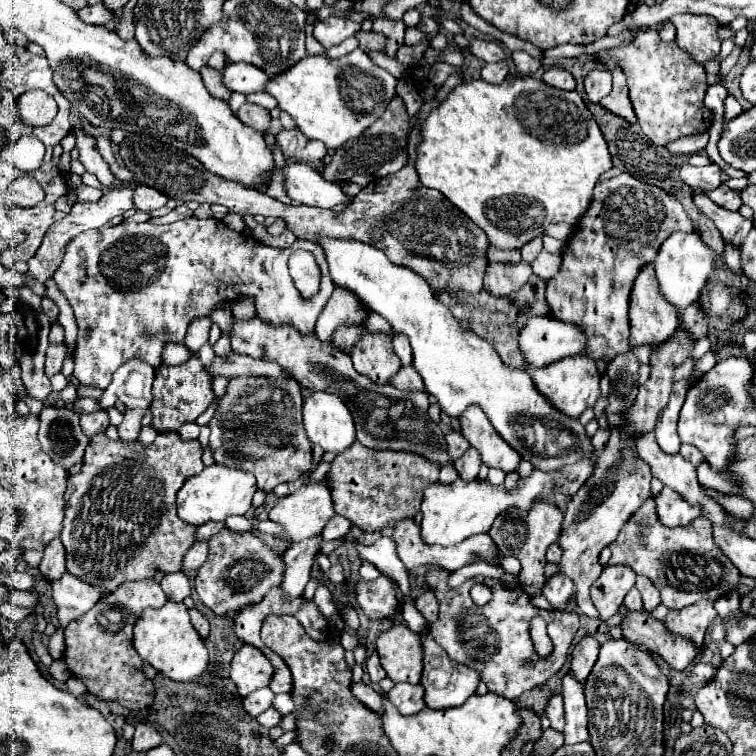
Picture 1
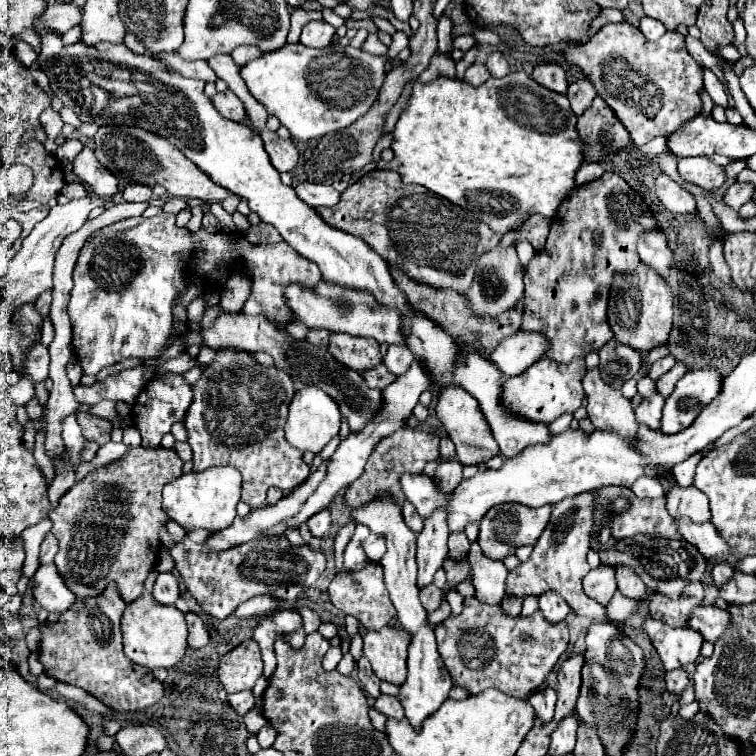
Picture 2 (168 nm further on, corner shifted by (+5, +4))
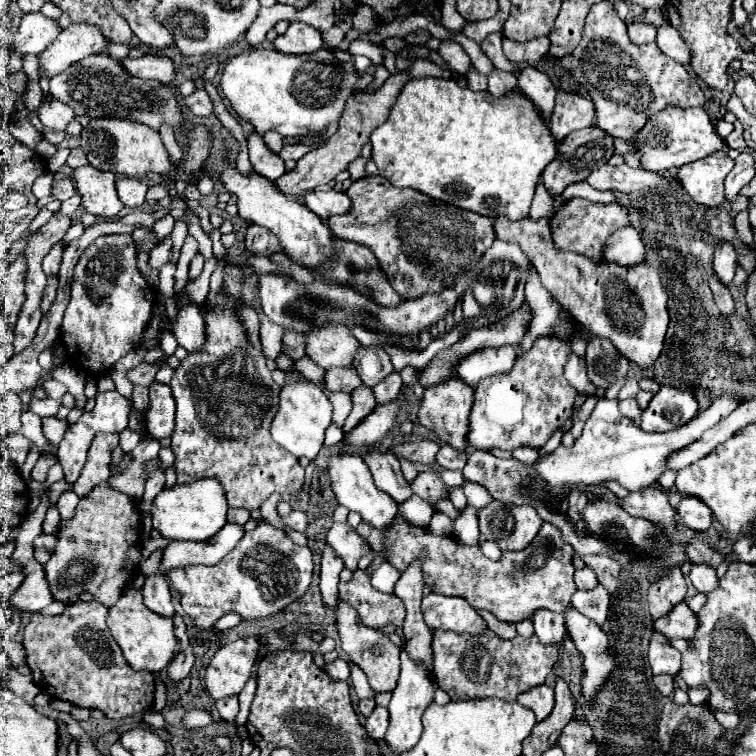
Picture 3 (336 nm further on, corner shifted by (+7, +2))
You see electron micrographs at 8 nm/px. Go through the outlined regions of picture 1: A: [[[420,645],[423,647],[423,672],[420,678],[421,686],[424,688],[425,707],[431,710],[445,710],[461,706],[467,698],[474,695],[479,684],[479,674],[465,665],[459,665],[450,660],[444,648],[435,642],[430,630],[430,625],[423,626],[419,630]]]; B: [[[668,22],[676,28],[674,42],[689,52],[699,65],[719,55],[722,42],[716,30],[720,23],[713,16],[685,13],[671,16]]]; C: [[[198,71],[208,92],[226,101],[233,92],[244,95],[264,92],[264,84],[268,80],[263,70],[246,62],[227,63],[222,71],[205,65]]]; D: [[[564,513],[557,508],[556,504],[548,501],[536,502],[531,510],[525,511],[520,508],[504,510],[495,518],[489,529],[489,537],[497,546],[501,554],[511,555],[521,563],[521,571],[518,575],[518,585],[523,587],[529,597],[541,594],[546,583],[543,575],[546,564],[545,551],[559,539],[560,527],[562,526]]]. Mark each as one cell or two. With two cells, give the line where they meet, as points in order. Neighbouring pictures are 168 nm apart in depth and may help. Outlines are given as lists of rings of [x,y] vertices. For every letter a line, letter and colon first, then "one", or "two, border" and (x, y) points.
A: one
B: one
C: two, border (222, 71), (222, 84), (231, 93)
D: one

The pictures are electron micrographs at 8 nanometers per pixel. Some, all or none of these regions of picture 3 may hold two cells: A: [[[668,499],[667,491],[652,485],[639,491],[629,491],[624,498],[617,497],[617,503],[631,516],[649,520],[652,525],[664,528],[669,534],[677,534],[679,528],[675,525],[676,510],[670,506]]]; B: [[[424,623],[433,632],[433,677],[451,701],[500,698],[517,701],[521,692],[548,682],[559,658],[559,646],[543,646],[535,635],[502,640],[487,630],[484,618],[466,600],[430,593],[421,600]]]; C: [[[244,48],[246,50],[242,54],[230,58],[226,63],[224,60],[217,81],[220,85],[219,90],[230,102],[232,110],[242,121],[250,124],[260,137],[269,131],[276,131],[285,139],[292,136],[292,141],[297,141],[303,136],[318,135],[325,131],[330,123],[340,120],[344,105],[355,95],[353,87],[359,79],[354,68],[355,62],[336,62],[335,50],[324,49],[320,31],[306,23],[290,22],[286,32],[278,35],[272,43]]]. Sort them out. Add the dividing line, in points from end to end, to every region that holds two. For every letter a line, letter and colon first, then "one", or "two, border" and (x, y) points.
A: one
B: two, border (486, 628), (485, 632), (480, 634), (456, 633), (447, 630), (436, 630), (433, 633)
C: two, border (270, 45), (283, 53), (293, 54), (311, 53), (322, 47)

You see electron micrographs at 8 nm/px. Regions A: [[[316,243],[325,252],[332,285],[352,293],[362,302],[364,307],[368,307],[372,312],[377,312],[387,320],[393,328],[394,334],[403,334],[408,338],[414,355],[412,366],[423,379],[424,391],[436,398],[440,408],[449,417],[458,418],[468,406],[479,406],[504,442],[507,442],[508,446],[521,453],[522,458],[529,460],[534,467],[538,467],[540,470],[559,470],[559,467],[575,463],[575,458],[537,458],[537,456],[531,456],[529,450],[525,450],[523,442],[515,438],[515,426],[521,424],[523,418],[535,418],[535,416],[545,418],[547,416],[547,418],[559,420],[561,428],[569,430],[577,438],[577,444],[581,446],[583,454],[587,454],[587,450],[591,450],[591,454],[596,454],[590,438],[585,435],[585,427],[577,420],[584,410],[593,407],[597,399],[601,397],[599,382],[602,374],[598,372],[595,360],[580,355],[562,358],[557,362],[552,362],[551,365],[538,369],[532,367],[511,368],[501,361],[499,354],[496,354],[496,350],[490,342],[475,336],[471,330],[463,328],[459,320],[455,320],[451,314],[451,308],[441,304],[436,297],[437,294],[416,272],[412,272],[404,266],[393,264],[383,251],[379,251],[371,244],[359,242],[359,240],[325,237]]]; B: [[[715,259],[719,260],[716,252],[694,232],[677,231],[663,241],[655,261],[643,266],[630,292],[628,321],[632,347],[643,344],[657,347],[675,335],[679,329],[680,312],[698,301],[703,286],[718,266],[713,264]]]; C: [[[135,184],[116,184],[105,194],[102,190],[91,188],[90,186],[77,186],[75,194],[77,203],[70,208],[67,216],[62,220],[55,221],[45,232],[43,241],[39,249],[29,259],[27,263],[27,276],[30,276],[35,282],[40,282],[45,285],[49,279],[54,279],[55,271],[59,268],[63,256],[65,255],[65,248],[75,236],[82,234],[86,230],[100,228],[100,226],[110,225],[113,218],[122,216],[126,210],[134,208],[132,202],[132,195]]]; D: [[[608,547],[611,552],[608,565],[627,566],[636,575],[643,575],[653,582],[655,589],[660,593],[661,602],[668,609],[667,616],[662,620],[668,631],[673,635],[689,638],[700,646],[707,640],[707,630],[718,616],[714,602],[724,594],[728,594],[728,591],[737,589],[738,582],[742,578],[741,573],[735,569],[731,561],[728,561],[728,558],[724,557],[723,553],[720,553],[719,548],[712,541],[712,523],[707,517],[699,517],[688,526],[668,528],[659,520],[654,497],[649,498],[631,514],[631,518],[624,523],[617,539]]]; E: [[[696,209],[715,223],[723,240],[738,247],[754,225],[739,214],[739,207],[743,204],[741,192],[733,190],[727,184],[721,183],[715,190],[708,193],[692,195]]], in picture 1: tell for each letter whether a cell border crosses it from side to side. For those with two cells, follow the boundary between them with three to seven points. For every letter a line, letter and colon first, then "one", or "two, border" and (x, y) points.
A: two, border (528, 368), (527, 372), (530, 375), (534, 388), (561, 413), (576, 419)
B: two, border (653, 263), (652, 266), (660, 293), (679, 312)
C: two, border (104, 193), (95, 201), (77, 203)
D: two, border (713, 603), (706, 598), (700, 598), (680, 609), (668, 609)
E: two, border (707, 193), (717, 204), (724, 208), (738, 211)

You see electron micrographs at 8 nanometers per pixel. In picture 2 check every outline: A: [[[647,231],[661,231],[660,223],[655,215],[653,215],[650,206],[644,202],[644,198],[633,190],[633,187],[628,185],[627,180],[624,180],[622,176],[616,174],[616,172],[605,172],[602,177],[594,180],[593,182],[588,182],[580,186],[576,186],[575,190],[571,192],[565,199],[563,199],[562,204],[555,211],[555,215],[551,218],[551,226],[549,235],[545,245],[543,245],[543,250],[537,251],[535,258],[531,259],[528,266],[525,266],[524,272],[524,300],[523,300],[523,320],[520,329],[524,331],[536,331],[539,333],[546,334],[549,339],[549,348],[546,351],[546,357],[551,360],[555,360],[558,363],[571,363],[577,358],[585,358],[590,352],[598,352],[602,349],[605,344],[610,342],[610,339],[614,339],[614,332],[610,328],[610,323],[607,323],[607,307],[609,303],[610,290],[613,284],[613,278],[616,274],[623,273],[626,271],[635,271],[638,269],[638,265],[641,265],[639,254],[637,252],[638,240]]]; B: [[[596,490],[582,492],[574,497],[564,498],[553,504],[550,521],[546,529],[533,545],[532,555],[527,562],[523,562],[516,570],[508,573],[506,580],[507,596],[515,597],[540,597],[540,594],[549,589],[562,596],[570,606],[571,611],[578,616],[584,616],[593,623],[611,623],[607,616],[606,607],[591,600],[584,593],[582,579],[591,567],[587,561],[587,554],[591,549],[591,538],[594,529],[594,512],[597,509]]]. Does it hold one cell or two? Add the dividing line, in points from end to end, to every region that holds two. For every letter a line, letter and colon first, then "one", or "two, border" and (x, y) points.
A: one
B: one

